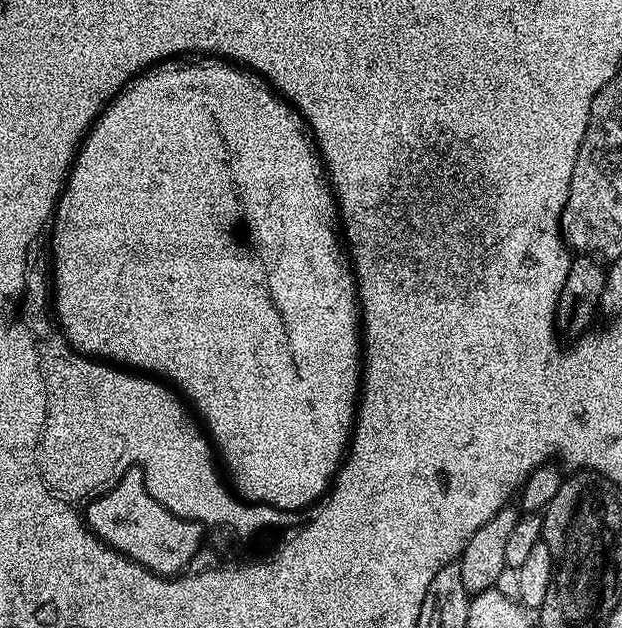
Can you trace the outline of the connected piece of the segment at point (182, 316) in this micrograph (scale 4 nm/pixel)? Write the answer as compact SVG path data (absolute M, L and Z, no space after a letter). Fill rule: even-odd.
M207 58L204 60L207 60L204 64L160 62L146 69L134 83L124 87L118 93L117 101L119 100L119 105L115 105L115 102L108 103L99 119L95 121L93 125L93 136L95 132L95 164L76 162L71 165L70 175L68 175L63 194L60 196L58 204L55 205L53 231L49 236L49 248L53 253L53 308L57 313L57 324L61 329L62 335L68 345L74 348L76 352L92 358L98 358L104 362L110 362L116 366L122 366L127 370L134 370L139 374L150 374L152 377L170 385L190 405L194 415L205 425L206 435L209 437L222 467L226 471L227 468L231 471L229 480L233 485L234 491L244 501L253 504L268 504L273 510L279 510L279 508L298 510L316 503L330 489L335 479L335 474L339 471L339 465L342 464L343 457L348 451L349 441L355 427L357 405L361 395L361 309L359 306L359 293L355 287L355 273L348 253L345 251L344 241L341 239L339 205L335 199L327 169L316 149L306 120L286 100L276 95L258 75L252 74L234 63L224 62L219 58ZM142 111L151 111L155 116L147 116L144 120L139 120L143 116Z

